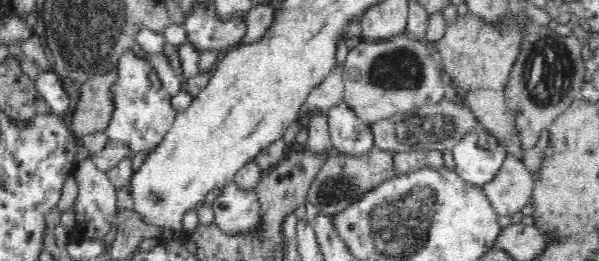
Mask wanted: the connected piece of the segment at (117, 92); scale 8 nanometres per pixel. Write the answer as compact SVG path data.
M130 48L121 52L116 68L116 81L110 88L110 105L114 106L104 134L110 142L128 142L132 150L154 149L168 132L177 115L171 103L171 94L164 88L158 71L148 56L137 56Z

